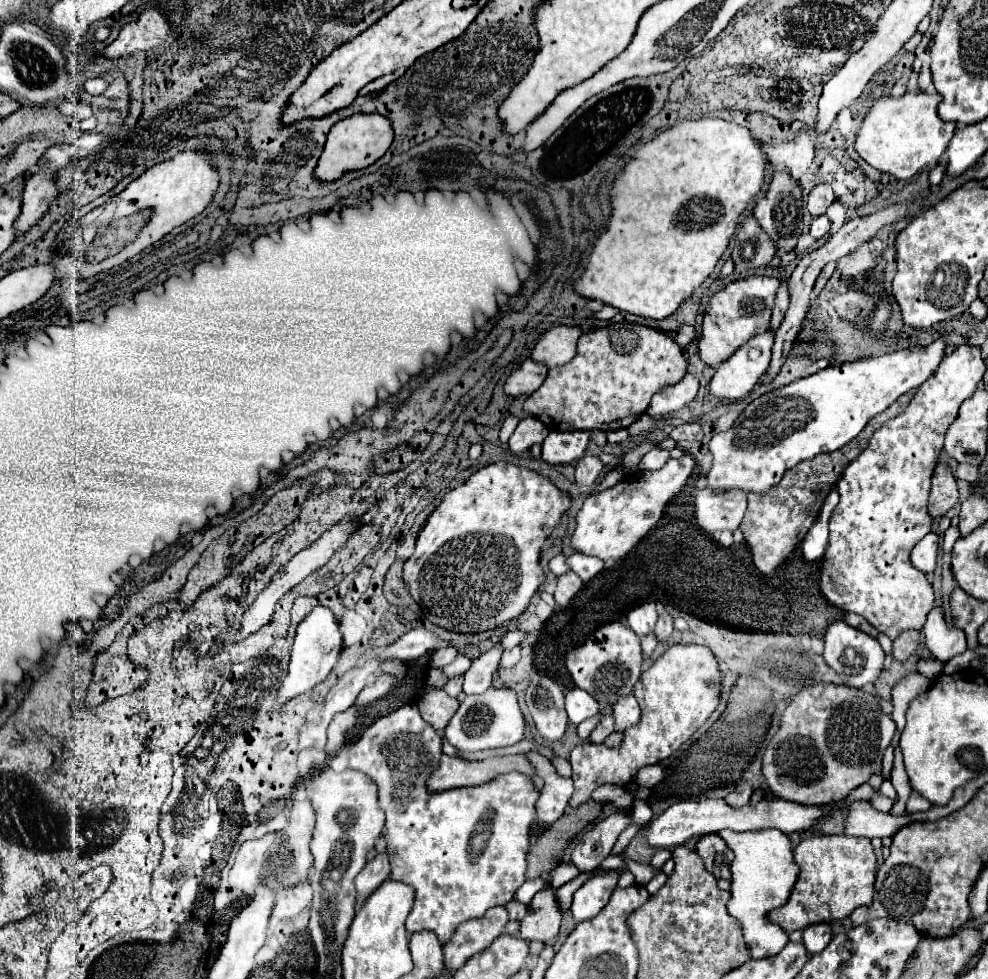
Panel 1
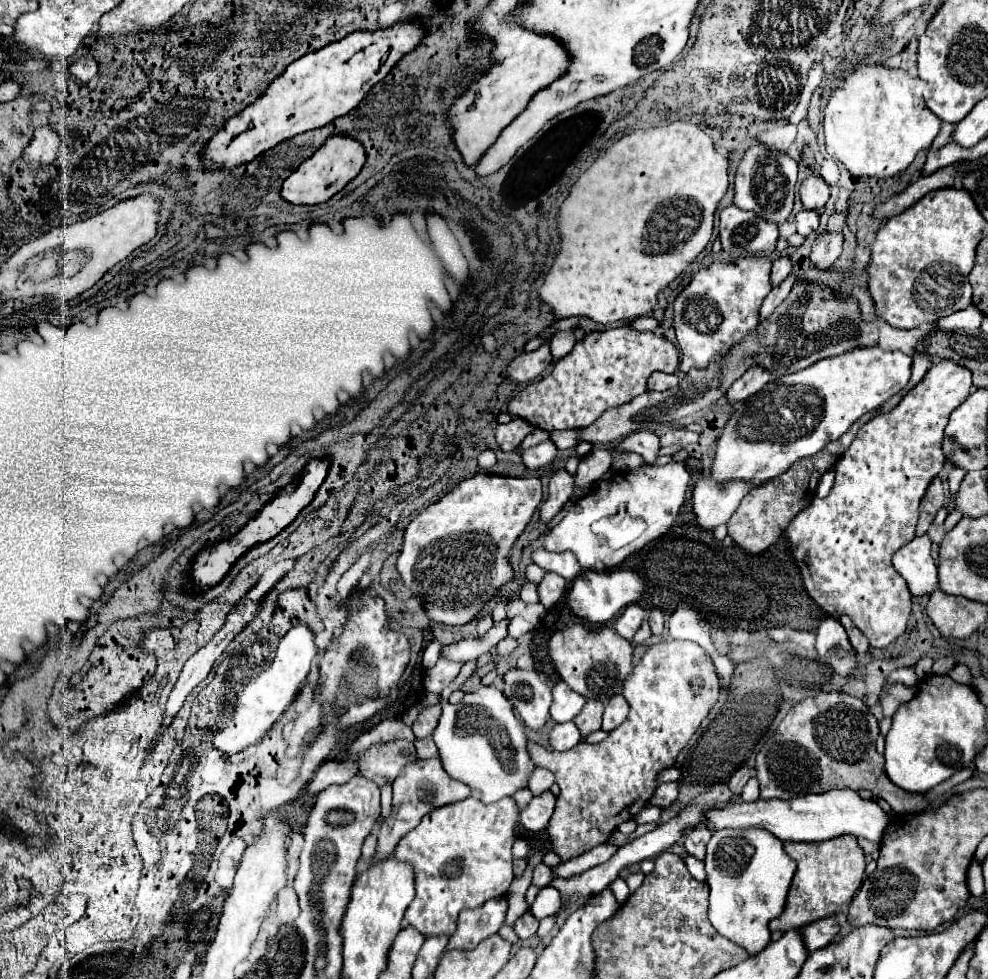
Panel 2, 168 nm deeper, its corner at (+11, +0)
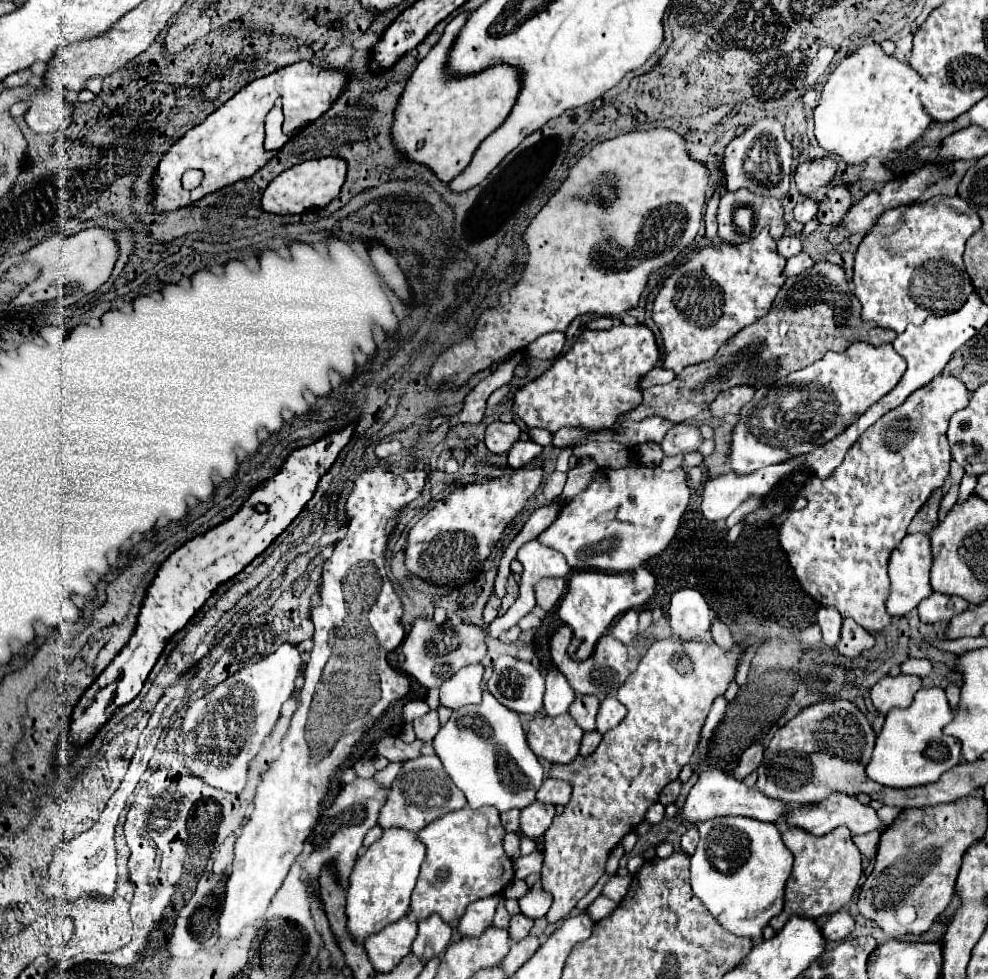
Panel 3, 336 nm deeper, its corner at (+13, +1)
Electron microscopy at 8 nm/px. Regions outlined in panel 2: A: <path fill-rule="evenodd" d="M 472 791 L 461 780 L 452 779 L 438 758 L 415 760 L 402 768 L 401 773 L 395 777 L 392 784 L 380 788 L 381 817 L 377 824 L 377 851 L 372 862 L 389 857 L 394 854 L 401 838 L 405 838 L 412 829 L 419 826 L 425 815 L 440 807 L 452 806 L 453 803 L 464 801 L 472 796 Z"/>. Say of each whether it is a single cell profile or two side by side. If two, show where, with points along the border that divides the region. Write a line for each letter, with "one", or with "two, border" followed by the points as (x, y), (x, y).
A: two, border (392, 784), (391, 806), (388, 814), (378, 827)

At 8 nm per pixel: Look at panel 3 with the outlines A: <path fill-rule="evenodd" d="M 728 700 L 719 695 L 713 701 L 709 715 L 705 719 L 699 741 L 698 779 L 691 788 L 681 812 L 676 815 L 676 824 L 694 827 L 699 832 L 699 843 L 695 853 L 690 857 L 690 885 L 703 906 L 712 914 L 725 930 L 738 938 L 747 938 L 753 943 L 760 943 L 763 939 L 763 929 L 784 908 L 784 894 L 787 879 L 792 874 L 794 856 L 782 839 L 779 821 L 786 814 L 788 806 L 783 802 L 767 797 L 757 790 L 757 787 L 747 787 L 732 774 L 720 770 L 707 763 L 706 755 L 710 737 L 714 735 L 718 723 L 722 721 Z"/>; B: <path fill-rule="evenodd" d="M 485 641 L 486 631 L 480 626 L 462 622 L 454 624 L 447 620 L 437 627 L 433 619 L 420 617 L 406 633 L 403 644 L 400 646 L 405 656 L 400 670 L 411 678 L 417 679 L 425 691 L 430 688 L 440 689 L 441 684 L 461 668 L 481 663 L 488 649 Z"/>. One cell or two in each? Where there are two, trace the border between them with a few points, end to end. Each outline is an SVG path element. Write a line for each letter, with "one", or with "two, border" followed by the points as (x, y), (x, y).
A: two, border (778, 824), (744, 815), (726, 815), (715, 816), (698, 823), (694, 827)
B: one

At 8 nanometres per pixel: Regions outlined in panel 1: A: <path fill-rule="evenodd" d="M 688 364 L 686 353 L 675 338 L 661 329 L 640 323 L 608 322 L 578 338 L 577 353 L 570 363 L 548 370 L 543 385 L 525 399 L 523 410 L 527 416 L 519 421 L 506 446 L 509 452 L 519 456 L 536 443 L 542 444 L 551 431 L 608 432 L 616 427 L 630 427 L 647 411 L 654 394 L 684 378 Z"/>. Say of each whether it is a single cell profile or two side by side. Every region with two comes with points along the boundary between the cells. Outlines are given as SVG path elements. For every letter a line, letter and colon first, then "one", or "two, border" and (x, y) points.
A: two, border (527, 414), (532, 414), (539, 418), (551, 430)

